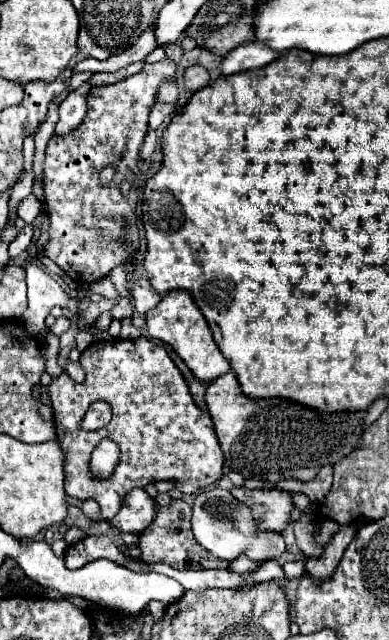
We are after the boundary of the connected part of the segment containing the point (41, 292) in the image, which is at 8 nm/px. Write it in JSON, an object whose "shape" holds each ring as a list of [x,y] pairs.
{"shape":[[[27,264],[25,266],[25,274],[27,274],[27,288],[29,288],[29,306],[31,310],[25,310],[23,320],[27,330],[37,336],[43,338],[45,334],[45,318],[51,312],[53,306],[61,306],[61,308],[69,308],[75,318],[79,318],[77,314],[77,302],[81,302],[87,296],[87,288],[79,290],[77,298],[71,298],[59,284],[57,280],[53,280],[43,268],[35,266],[35,264]]]}

